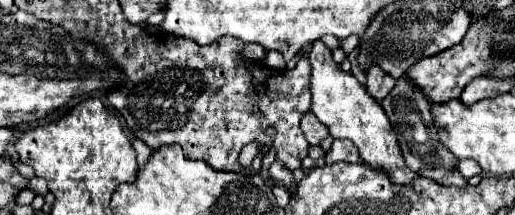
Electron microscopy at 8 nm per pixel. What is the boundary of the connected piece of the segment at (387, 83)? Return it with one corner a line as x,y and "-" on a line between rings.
376,67
372,69
372,73
366,75
366,79
368,79
366,81
366,91
376,101
382,101
394,89
394,85
396,85
396,79
380,73
380,69
376,69

